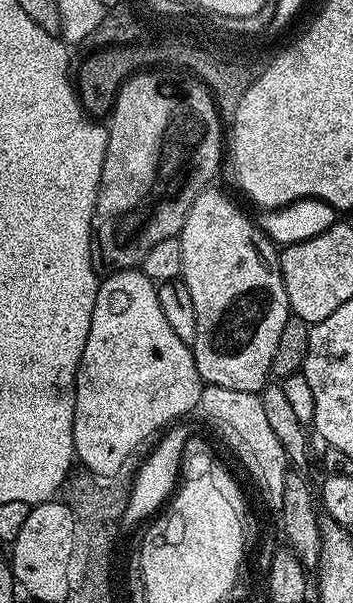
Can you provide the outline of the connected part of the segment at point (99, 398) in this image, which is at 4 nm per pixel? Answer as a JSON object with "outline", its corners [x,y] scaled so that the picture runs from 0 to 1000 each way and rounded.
{"outline":[[[394,446],[323,449],[300,458],[275,471],[258,546],[246,552],[246,572],[235,572],[229,604],[218,609],[207,700],[207,741],[227,745],[241,768],[275,774],[275,781],[320,781],[320,774],[334,774],[343,761],[354,761],[354,748],[365,748],[399,721],[422,721],[433,708],[476,708],[533,682],[555,683],[575,640],[547,597],[544,574],[496,554],[450,506],[448,471]]]}

